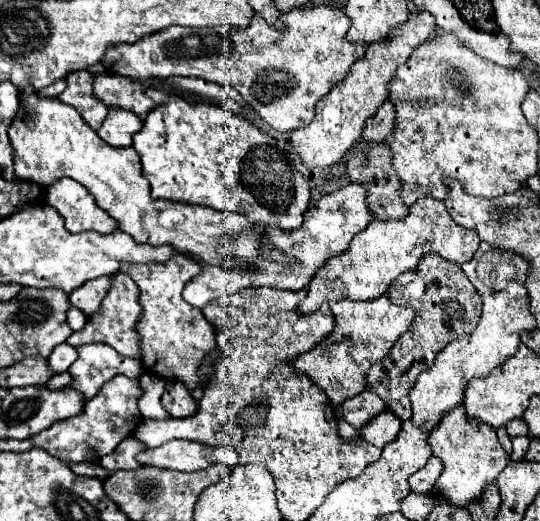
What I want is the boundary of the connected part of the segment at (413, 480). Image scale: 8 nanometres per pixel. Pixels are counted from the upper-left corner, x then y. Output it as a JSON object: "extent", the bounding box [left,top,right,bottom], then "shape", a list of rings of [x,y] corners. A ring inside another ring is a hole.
{"extent":[409,459,443,493],"shape":[[[437,459],[437,461],[427,461],[425,463],[425,467],[423,469],[419,469],[417,473],[413,473],[411,477],[409,477],[409,485],[411,485],[411,491],[417,491],[417,493],[427,493],[427,491],[431,491],[433,489],[433,485],[435,485],[435,481],[437,481],[437,477],[439,477],[439,473],[443,471],[443,465],[441,465],[441,461]]]}

